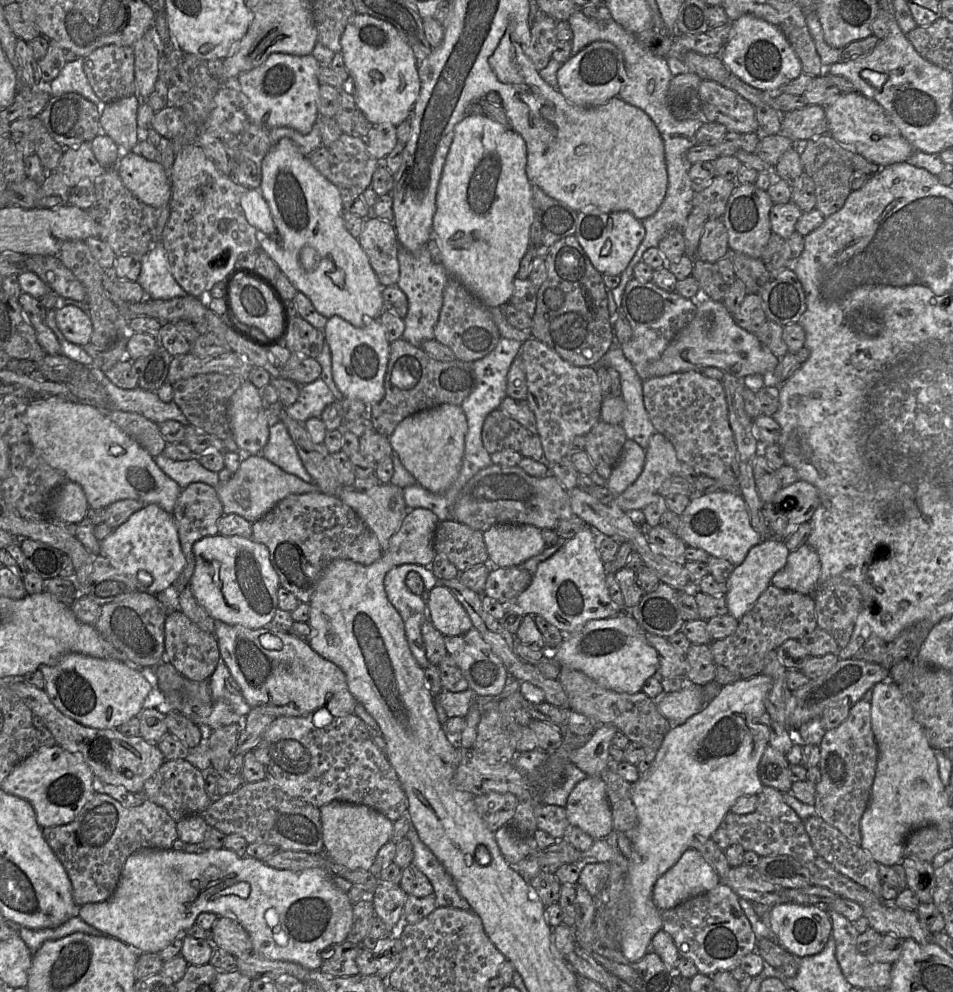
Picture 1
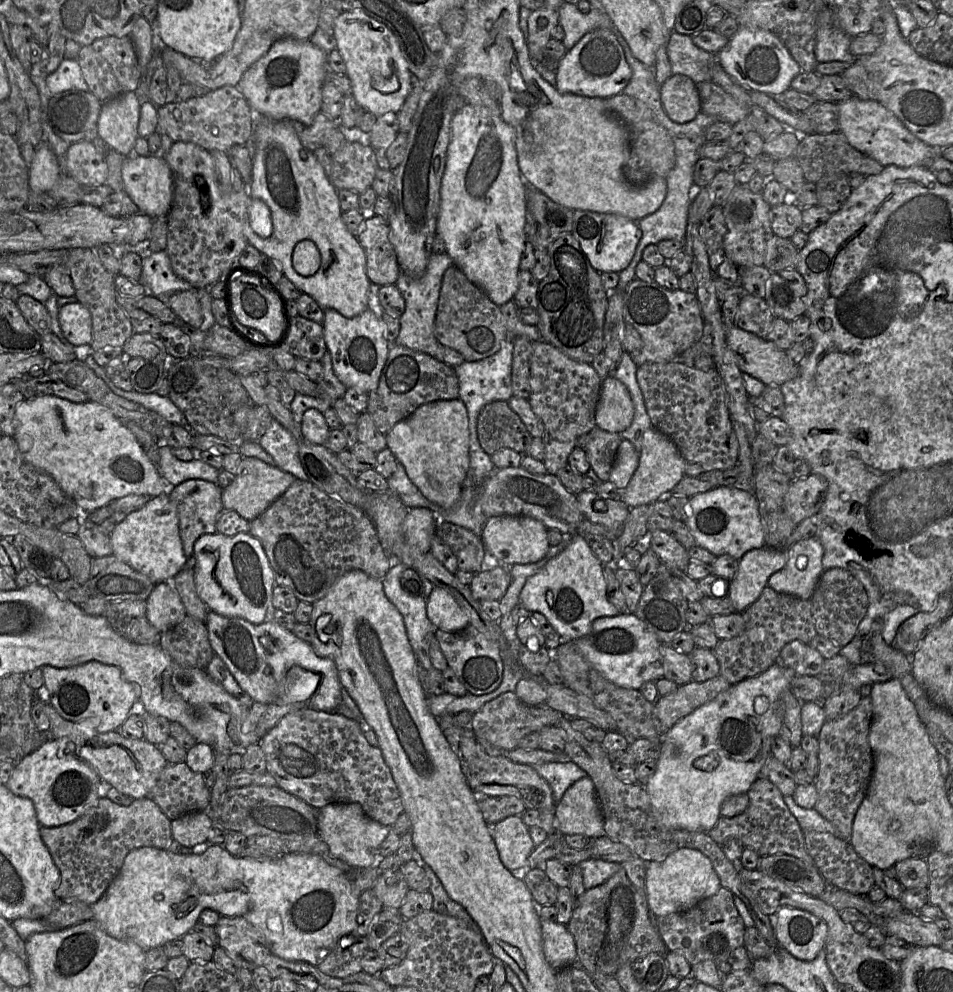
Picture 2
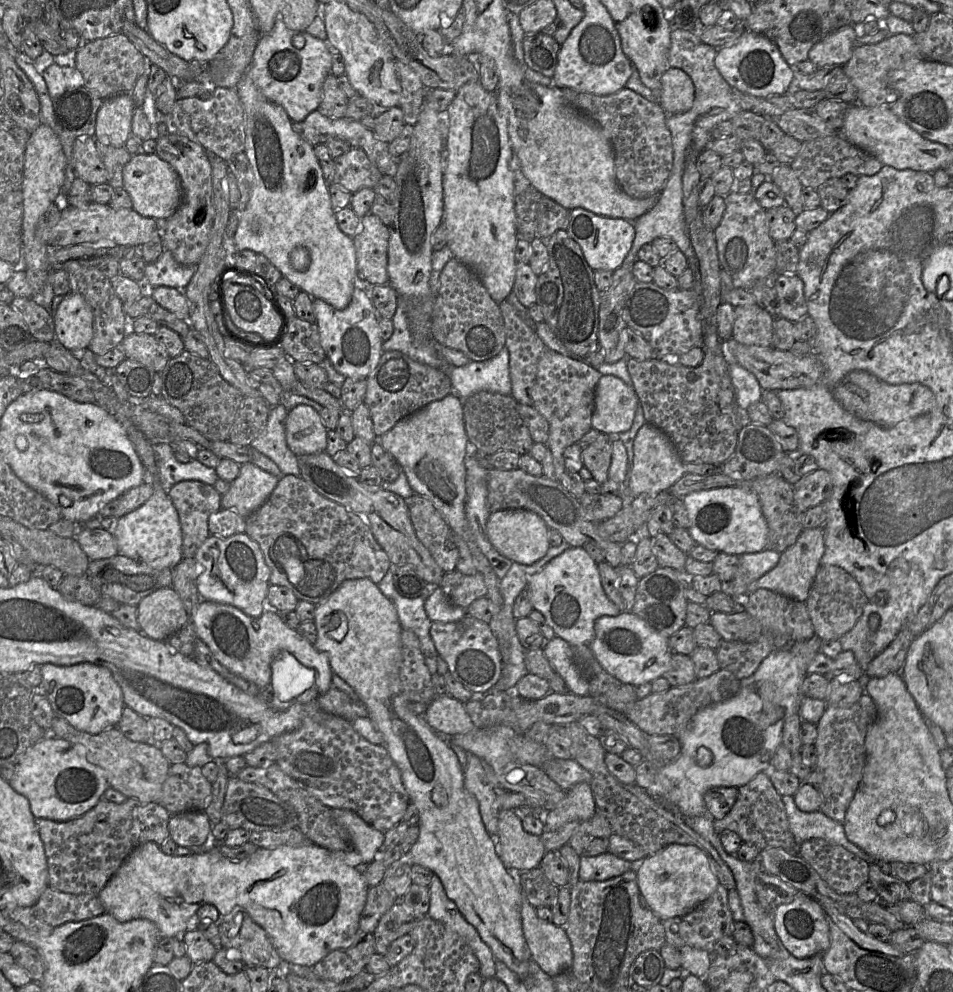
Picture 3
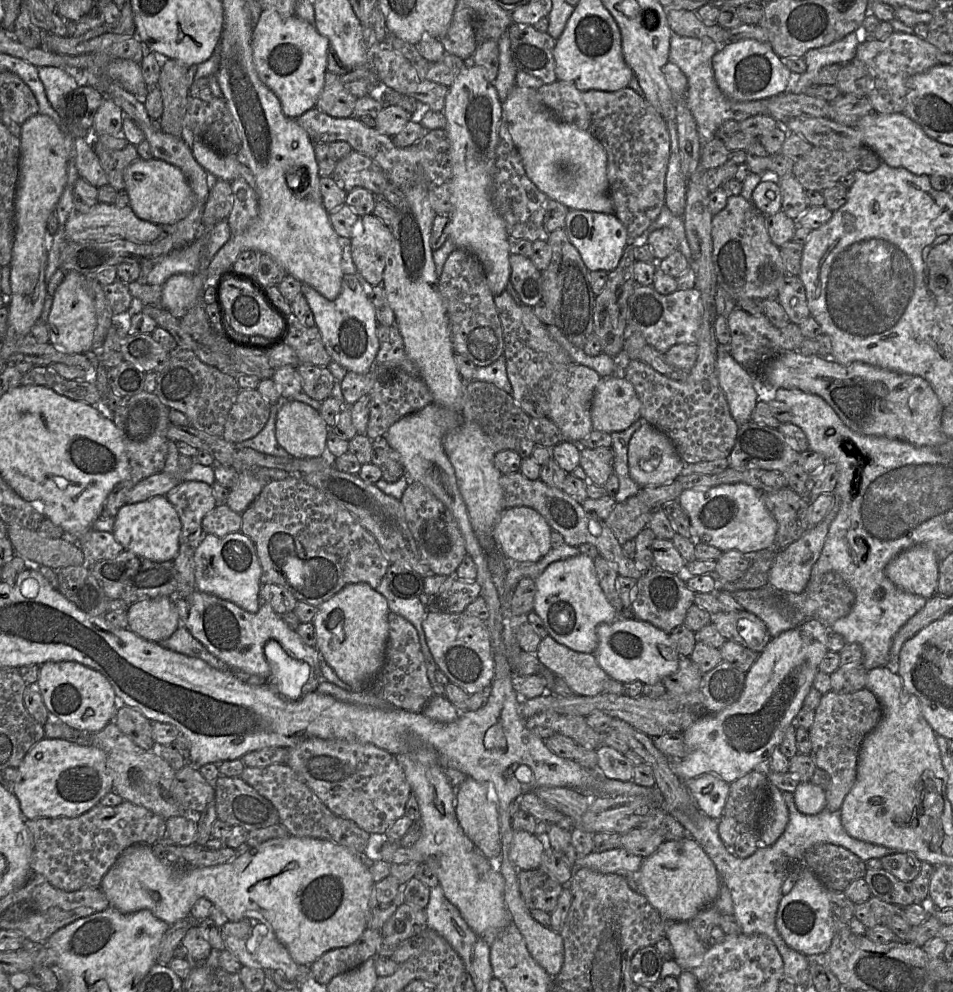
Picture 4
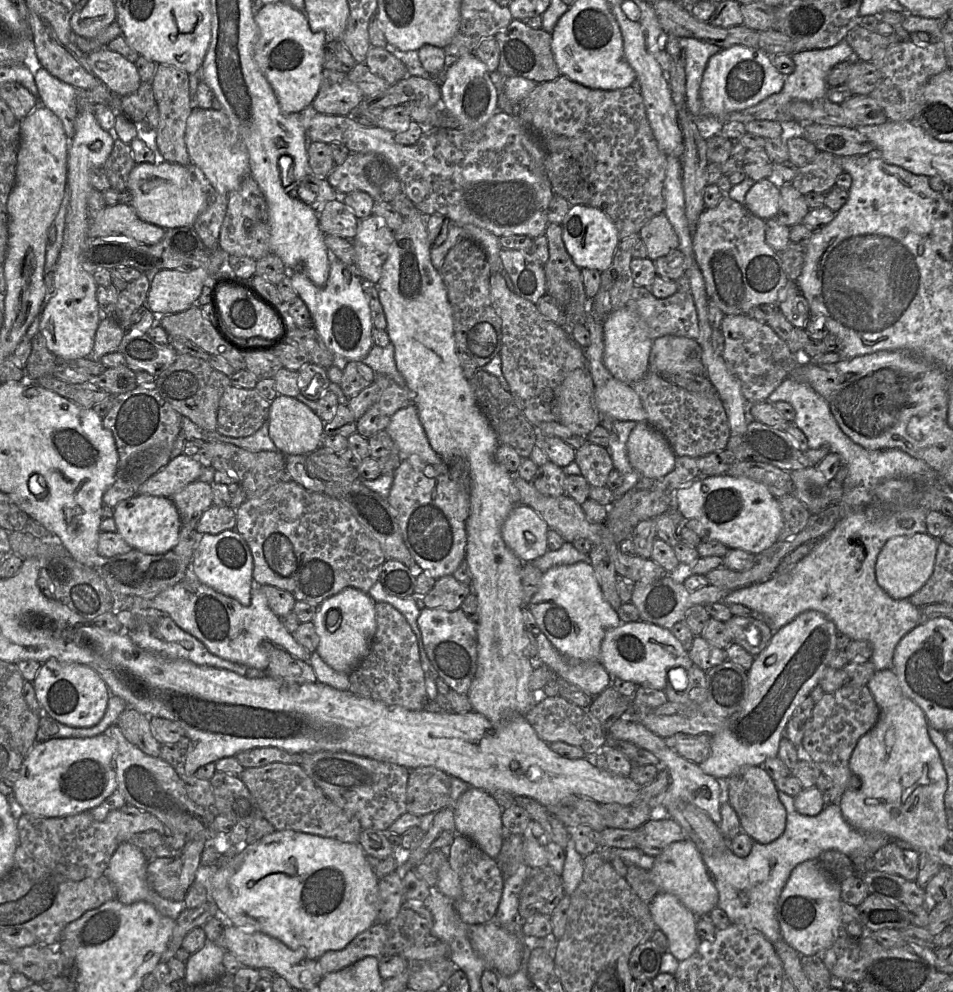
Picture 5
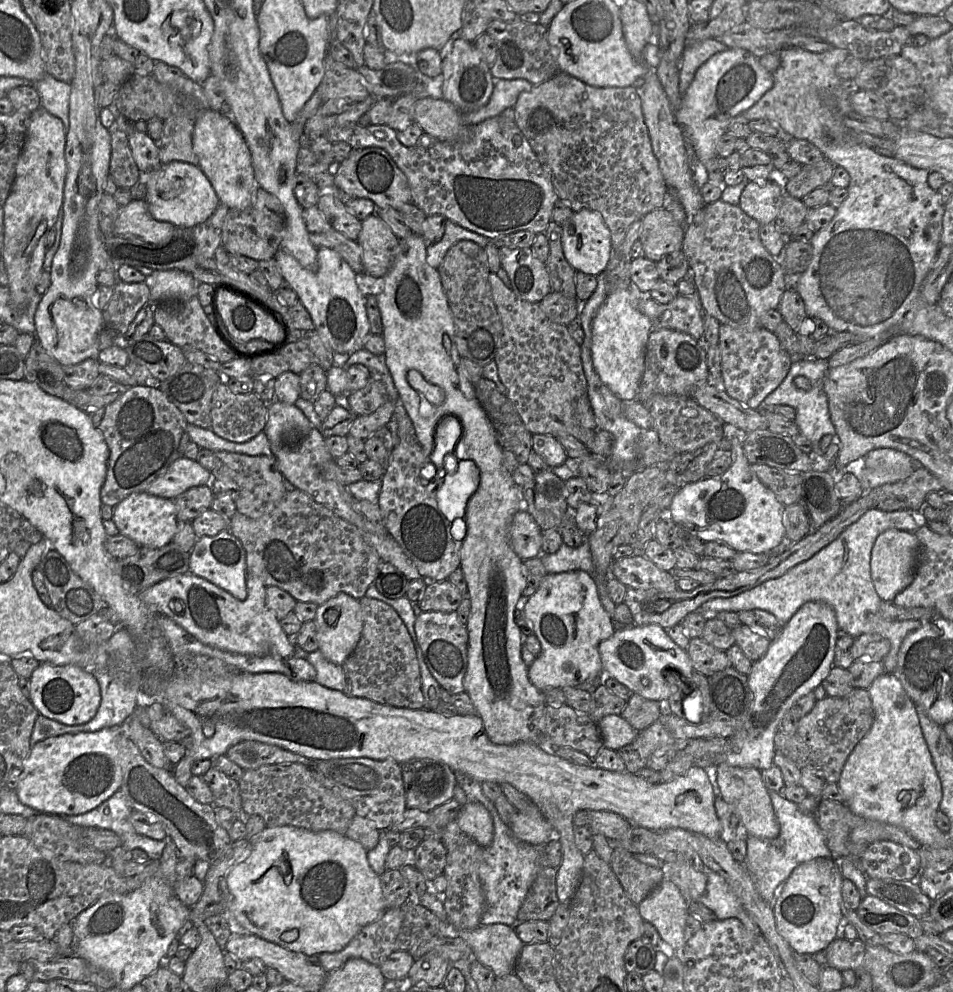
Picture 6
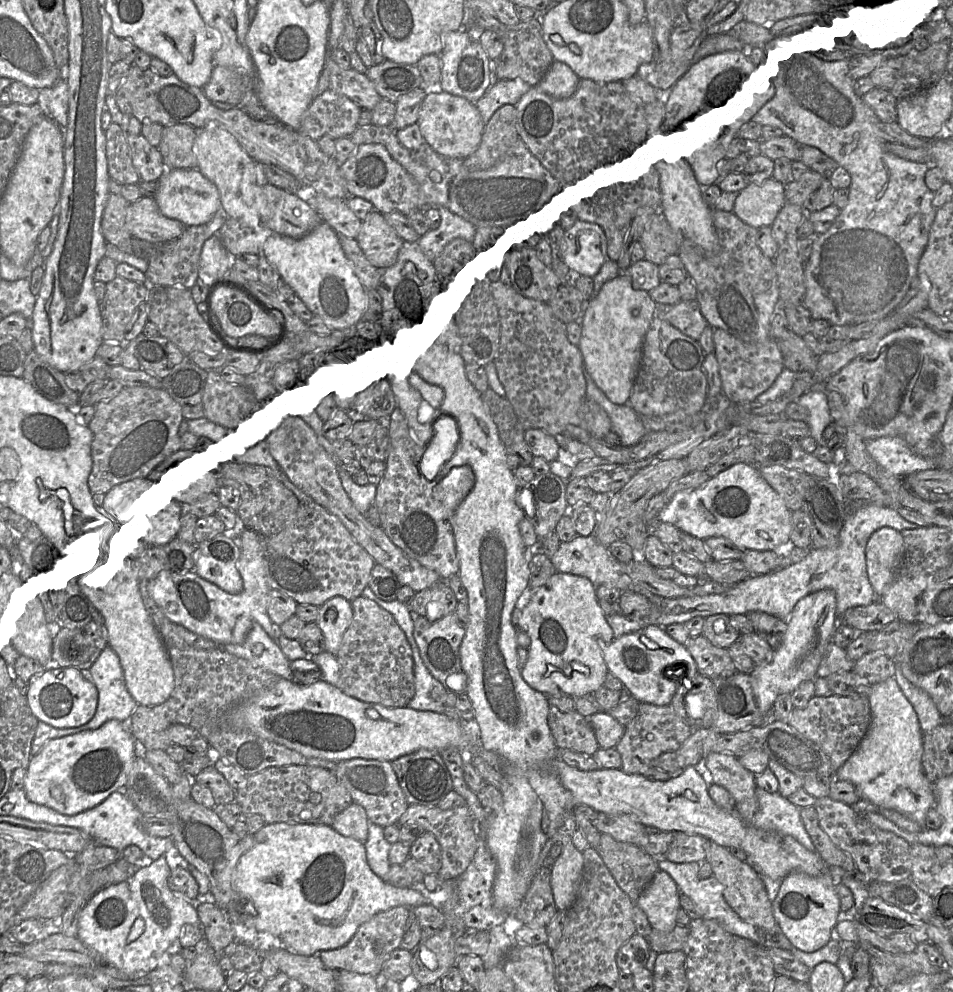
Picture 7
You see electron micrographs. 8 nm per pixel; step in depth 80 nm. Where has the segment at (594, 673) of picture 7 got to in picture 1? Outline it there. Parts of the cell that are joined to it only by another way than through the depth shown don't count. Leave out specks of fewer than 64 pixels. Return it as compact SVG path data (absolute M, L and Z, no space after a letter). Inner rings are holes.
M588 525L566 540L559 551L539 564L530 585L512 603L506 604L506 612L542 615L565 635L579 631L589 620L616 615L606 583L607 565L597 551L597 534Z

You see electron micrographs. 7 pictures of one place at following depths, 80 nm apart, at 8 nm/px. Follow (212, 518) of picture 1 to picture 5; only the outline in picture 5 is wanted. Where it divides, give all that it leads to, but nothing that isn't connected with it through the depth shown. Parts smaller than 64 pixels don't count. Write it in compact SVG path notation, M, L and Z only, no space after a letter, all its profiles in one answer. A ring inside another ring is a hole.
M196 480L169 498L178 511L181 527L195 530L203 512L213 505L212 485Z

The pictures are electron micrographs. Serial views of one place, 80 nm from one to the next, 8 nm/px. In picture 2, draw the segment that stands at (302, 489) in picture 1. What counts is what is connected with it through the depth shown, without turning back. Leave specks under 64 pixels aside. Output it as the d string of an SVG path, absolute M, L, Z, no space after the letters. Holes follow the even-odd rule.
M243 456L233 481L222 489L224 510L236 511L247 521L261 515L277 498L279 498L297 478L255 457Z

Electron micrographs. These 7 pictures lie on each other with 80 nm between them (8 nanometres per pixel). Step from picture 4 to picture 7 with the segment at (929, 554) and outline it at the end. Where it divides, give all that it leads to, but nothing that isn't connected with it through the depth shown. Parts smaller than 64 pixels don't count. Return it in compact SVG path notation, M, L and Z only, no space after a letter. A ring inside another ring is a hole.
M882 527L868 539L865 556L870 583L881 596L893 581L904 554L901 533L893 528Z

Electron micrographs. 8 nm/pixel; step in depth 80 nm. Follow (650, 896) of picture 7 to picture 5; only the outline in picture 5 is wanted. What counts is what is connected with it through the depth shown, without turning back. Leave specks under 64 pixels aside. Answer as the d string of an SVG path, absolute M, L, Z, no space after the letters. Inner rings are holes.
M658 892L649 903L651 916L668 940L668 951L679 961L690 958L701 940L696 930L696 916L679 899Z

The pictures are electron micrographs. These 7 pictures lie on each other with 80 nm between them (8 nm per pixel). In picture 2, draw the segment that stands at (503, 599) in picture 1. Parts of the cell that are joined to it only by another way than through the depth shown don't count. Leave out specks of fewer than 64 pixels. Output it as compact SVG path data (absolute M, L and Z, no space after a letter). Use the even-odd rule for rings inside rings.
M497 566L491 570L477 572L469 584L469 588L473 597L477 600L500 601L510 582L509 568Z

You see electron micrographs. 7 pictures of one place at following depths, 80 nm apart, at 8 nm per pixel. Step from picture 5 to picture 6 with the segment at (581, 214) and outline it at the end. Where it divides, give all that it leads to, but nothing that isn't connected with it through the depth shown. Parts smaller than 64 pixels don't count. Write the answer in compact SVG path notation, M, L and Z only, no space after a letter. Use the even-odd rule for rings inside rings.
M582 209L562 225L565 258L576 270L597 276L610 260L611 233L599 212Z

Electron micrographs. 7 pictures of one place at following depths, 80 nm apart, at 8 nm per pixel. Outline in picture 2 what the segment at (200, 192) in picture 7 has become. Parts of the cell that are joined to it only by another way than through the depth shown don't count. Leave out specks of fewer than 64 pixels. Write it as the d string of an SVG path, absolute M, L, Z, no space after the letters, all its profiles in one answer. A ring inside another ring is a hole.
M126 156L122 166L124 191L129 195L140 213L151 218L167 216L173 200L172 171L162 156Z

